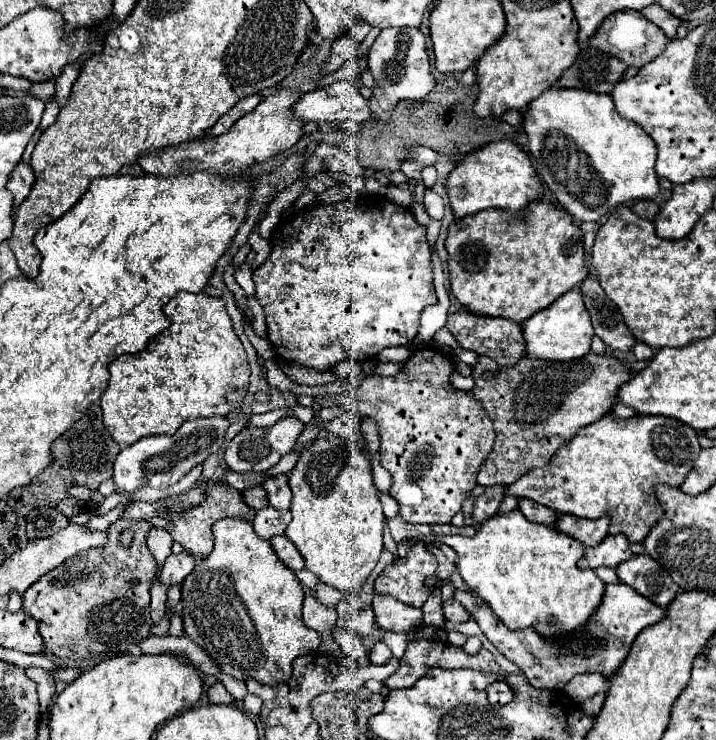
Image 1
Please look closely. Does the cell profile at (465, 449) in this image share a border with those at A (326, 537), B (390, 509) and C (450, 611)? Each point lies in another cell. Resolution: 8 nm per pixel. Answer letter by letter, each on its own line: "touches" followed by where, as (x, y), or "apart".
A: touches (337, 435)
B: touches (396, 502)
C: apart

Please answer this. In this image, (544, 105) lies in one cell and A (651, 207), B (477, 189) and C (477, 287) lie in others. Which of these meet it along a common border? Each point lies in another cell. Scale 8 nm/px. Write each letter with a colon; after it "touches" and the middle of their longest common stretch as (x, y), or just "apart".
A: touches (642, 199)
B: touches (535, 170)
C: touches (570, 214)

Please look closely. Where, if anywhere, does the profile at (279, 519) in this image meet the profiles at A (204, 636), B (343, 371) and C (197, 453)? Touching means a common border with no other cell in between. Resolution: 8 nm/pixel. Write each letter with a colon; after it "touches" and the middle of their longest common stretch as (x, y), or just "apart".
A: touches (258, 534)
B: apart
C: apart

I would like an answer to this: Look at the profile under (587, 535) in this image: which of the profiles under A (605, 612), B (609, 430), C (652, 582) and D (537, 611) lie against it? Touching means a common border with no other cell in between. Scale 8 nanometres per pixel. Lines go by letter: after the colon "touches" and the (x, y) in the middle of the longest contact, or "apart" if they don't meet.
A: apart
B: touches (590, 518)
C: apart
D: touches (569, 536)

